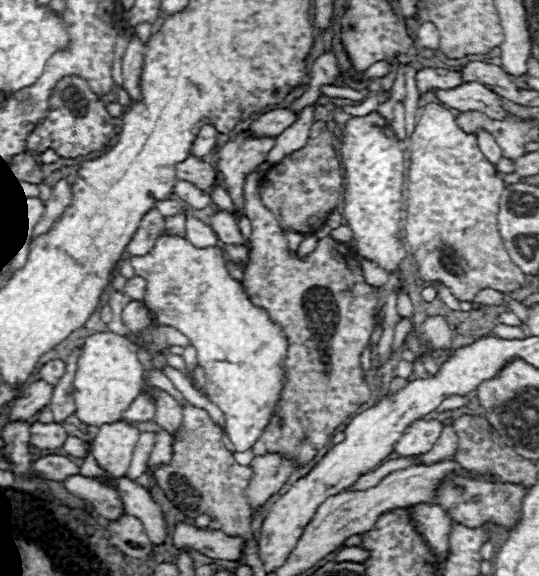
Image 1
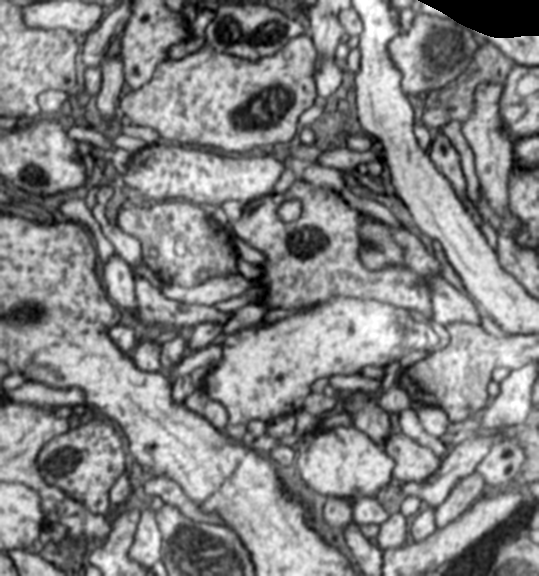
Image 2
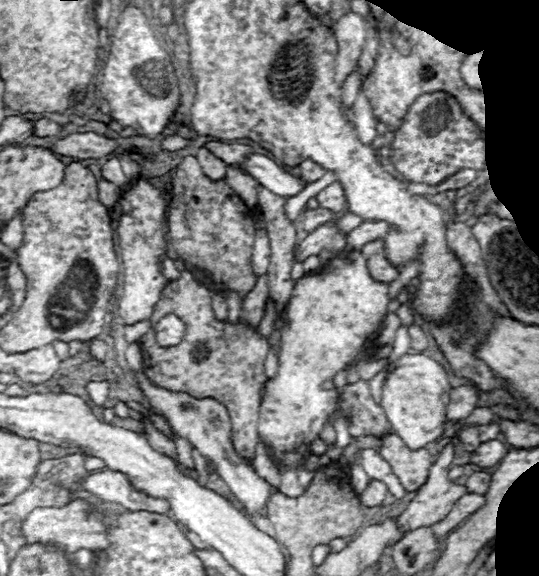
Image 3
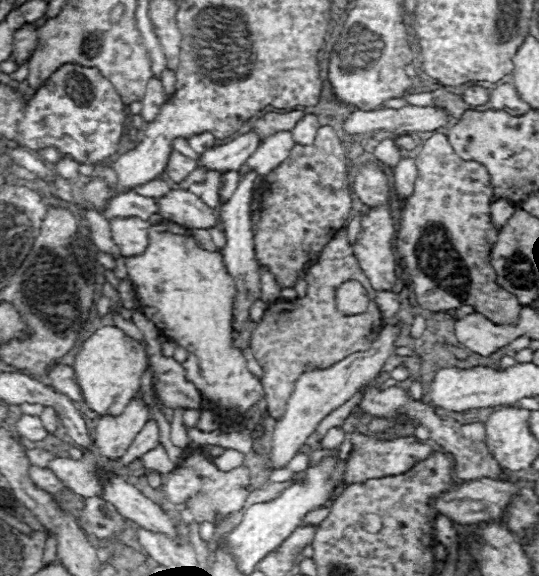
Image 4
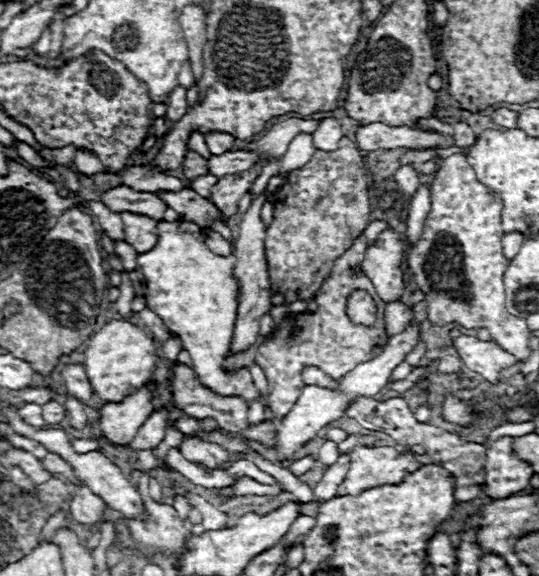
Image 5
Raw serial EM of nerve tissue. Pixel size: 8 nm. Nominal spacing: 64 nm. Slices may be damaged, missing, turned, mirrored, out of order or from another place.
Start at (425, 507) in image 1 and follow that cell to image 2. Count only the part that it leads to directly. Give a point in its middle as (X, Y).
(529, 151)

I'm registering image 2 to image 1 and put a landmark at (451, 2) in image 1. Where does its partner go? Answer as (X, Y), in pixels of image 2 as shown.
(18, 74)

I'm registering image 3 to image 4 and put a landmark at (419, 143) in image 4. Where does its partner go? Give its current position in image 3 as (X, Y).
(97, 174)

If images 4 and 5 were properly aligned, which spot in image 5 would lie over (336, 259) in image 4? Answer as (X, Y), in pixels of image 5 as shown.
(348, 270)

